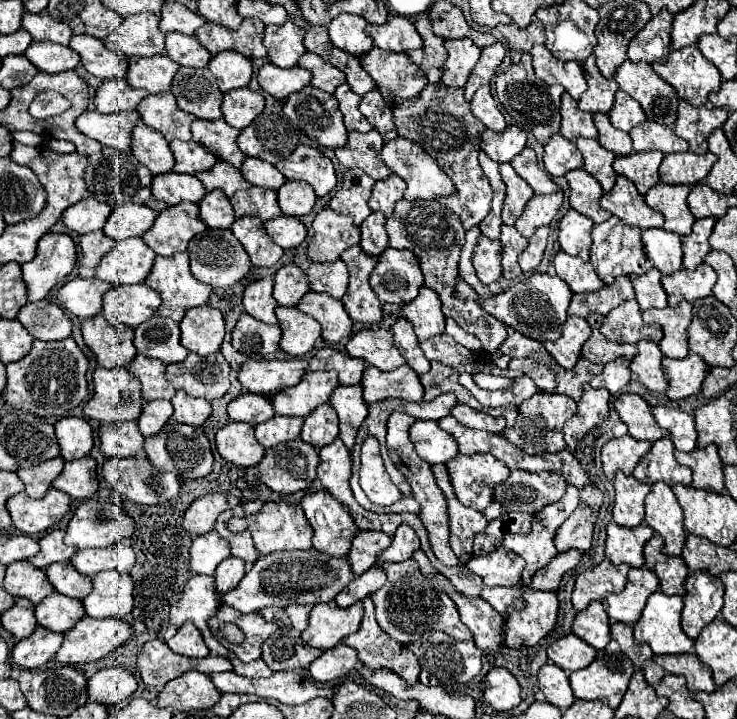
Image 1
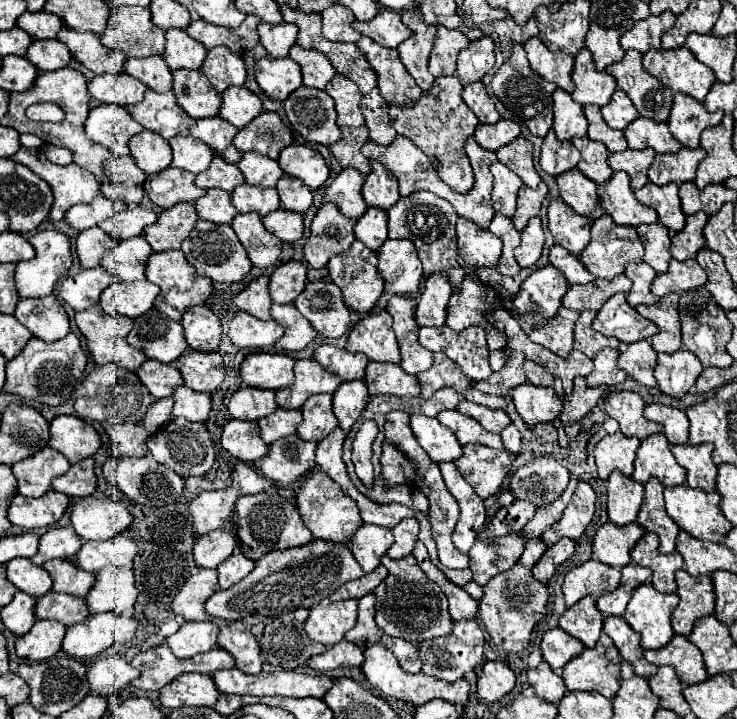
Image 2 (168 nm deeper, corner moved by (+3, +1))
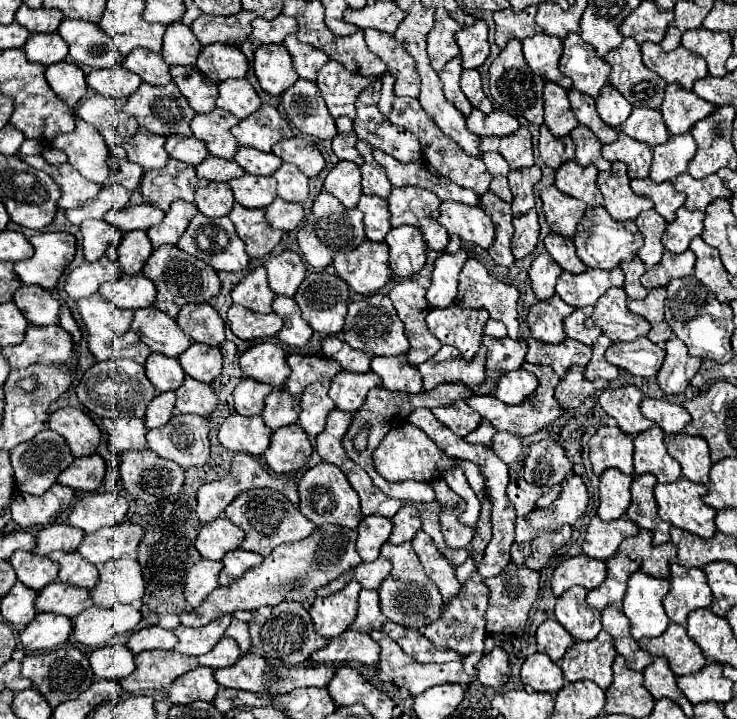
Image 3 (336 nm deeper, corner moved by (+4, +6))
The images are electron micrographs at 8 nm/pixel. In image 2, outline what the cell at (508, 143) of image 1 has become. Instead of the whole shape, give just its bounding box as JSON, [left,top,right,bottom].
[474,120,520,152]

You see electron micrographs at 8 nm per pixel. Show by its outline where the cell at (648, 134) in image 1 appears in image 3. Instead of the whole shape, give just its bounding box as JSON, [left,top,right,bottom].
[621,107,671,147]

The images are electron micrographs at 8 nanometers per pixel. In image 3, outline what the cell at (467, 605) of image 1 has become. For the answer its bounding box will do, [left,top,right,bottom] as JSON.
[411,531,461,603]

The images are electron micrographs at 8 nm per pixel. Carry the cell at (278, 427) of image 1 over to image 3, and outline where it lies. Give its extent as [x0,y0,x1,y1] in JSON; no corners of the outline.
[261,389,299,431]

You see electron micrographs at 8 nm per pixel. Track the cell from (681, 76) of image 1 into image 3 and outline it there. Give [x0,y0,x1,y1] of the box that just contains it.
[641,43,707,89]

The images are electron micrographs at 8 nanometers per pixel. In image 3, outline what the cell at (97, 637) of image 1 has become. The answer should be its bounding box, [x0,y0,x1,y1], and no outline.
[73,605,141,647]

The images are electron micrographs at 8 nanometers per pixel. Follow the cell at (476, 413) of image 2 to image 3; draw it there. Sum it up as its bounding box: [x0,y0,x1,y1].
[465,363,561,437]

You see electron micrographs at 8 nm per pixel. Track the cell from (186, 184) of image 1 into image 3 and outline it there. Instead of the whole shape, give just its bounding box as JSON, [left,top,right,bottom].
[139,159,201,211]

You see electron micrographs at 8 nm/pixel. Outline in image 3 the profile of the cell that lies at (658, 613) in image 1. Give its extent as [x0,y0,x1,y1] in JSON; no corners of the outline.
[623,571,671,641]

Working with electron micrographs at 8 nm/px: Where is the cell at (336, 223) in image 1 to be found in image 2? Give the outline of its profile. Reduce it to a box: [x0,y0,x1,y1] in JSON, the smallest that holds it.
[304,202,356,268]

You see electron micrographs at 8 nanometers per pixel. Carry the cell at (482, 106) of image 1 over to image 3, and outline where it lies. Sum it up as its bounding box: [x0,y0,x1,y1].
[461,69,493,115]

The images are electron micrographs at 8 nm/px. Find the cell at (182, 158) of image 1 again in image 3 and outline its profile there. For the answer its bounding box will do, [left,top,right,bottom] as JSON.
[165,135,209,167]

